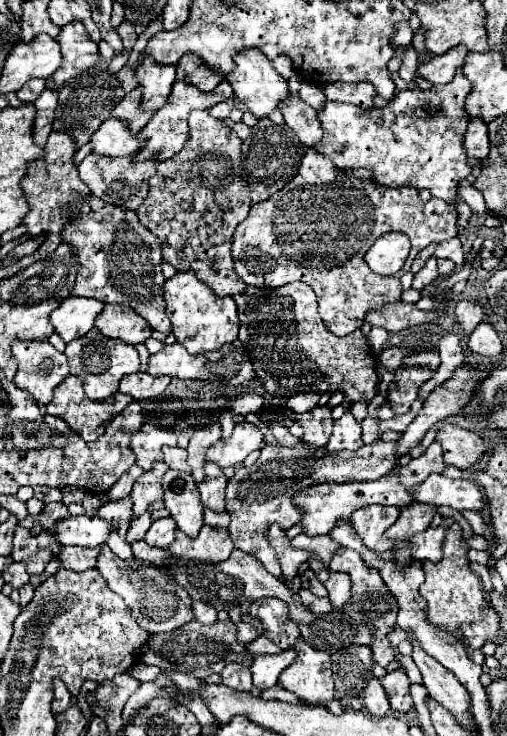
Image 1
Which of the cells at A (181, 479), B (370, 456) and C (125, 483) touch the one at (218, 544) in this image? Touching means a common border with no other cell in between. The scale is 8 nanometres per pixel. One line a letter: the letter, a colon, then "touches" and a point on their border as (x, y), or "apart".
A: touches (189, 535)
B: touches (230, 539)
C: apart

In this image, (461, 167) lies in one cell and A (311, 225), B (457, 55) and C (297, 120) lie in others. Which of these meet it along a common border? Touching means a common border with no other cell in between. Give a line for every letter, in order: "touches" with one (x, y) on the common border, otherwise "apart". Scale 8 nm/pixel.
A: touches (393, 187)
B: touches (450, 80)
C: touches (321, 129)

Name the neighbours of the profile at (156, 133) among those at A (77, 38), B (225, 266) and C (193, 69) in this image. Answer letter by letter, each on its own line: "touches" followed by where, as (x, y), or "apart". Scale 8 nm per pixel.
A: apart
B: touches (187, 135)
C: touches (198, 87)

